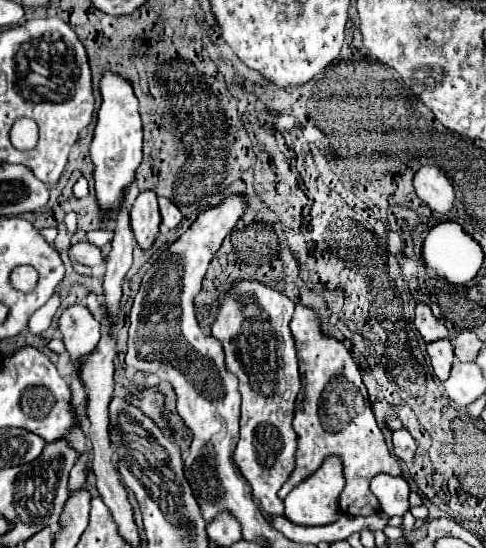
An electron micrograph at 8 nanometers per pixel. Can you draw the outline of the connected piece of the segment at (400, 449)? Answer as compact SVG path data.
M400 428L392 434L392 444L394 444L394 454L406 462L412 464L414 452L416 452L416 440L410 436L410 432L406 428Z

